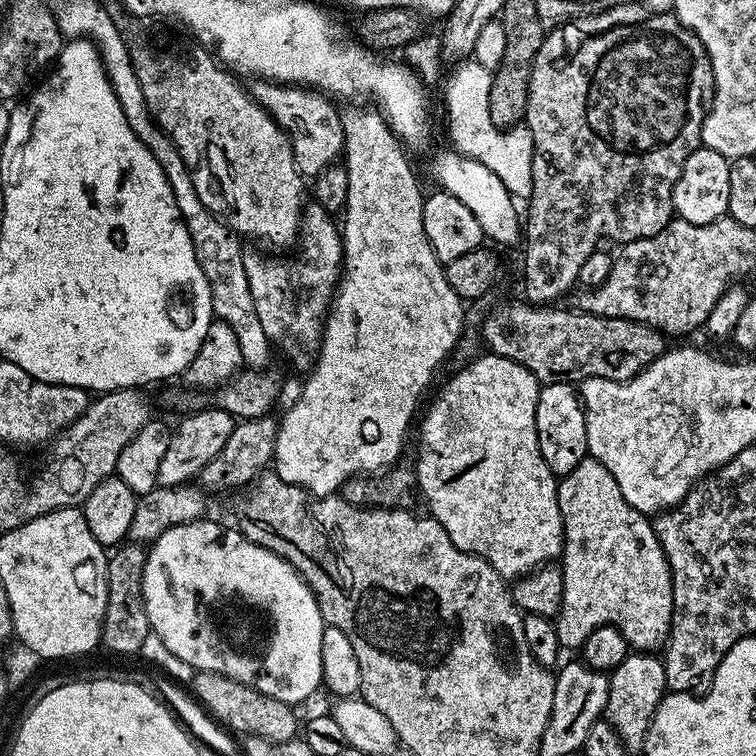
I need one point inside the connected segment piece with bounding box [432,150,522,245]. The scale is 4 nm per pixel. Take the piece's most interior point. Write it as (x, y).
(474, 184)

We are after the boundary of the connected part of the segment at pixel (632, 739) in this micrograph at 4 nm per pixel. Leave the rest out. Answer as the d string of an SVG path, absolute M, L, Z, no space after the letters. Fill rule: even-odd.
M633 651L608 676L608 701L604 707L604 716L614 726L618 738L630 754L643 753L648 727L652 715L656 712L660 699L665 696L668 683L663 659L659 655Z

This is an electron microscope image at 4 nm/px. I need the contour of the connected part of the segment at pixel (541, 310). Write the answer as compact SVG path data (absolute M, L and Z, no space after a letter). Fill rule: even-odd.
M519 302L520 304L504 304L497 312L489 311L484 317L484 326L482 329L482 344L491 355L501 356L502 358L510 358L514 362L518 362L522 366L526 366L526 370L530 370L540 381L541 385L546 384L566 384L569 382L579 382L586 378L610 378L611 380L633 380L637 374L646 366L650 366L650 362L654 362L666 350L665 333L659 332L658 329L652 328L648 324L640 324L636 320L623 320L622 318L610 318L609 316L595 316L589 312L573 310L568 308L556 308L560 306L537 306L527 302Z

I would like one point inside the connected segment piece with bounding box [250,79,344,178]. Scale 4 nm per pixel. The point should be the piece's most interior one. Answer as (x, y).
(314, 126)

